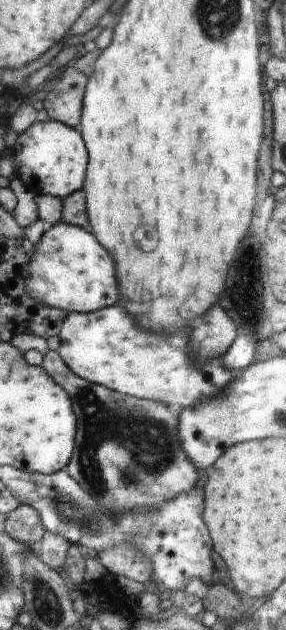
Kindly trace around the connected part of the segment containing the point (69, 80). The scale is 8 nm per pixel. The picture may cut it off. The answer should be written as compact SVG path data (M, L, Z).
M75 65L64 67L59 76L59 81L53 85L44 99L44 109L48 112L50 120L79 129L82 97L88 77L80 73Z

